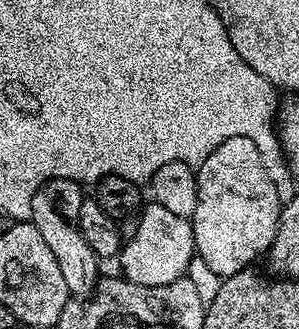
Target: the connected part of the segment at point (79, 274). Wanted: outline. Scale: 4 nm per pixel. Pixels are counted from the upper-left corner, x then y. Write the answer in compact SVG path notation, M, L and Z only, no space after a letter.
M69 178L42 181L37 194L33 194L30 219L30 223L37 226L41 238L45 238L49 250L53 250L53 256L57 258L57 264L61 266L61 274L65 277L68 293L79 298L86 297L101 276L100 261L89 246L89 242L85 242L79 229L79 215L85 199L83 188L84 185L80 181Z

